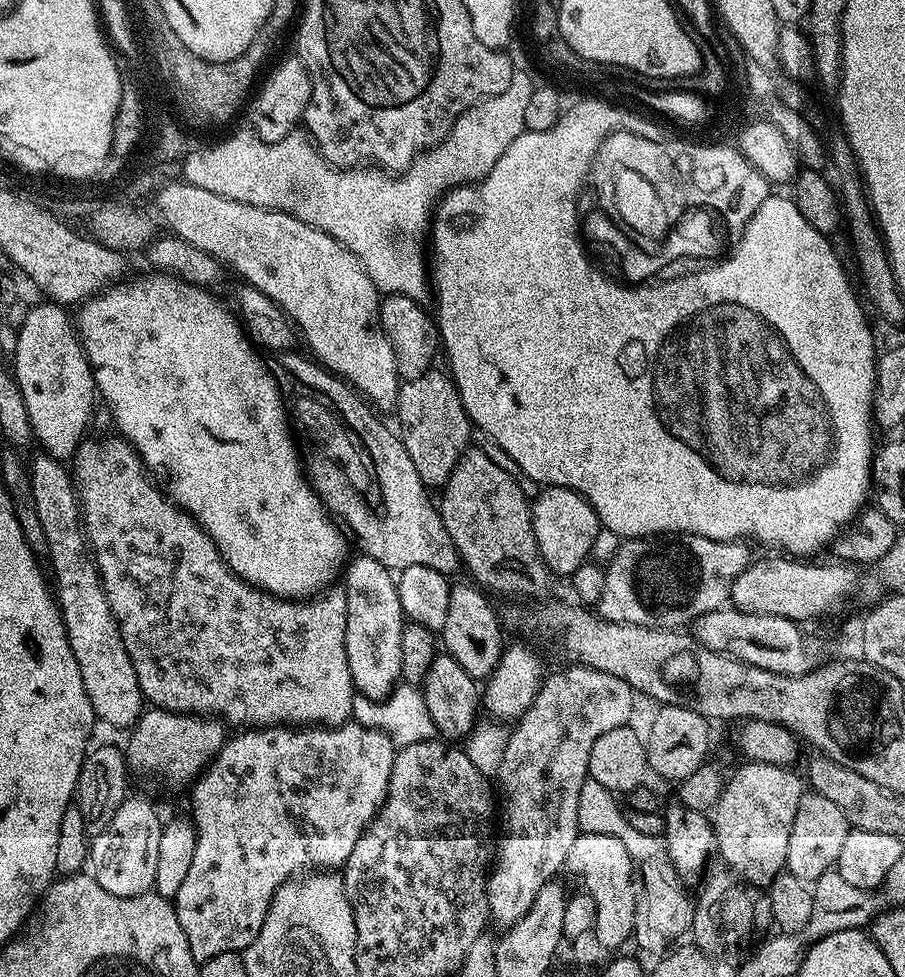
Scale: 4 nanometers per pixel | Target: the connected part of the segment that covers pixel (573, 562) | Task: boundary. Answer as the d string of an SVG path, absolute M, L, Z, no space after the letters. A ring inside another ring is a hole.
M545 487L534 497L530 507L536 545L549 572L568 578L578 566L589 563L591 556L588 555L602 533L600 519L590 502L569 488Z

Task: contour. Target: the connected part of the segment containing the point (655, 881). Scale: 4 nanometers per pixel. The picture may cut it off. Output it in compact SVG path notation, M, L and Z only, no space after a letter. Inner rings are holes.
M655 859L645 863L636 880L636 910L632 938L646 952L660 956L667 953L691 929L695 905L688 900L687 889L671 863Z

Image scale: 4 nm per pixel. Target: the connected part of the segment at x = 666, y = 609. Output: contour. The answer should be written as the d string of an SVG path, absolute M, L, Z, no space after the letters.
M677 532L663 536L637 536L624 544L606 564L598 616L614 624L680 630L699 616L725 607L732 584L752 563L749 545Z

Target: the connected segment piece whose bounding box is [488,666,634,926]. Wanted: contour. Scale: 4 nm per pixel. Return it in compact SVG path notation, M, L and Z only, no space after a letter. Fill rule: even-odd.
M568 666L565 672L556 672L551 676L552 673L541 683L534 702L509 731L506 754L502 754L502 766L498 773L504 837L501 840L499 837L494 871L488 877L488 910L491 919L503 926L518 923L530 906L534 906L538 890L542 890L542 886L557 875L559 868L565 867L580 832L578 798L584 781L589 779L590 750L594 742L606 734L606 730L625 727L632 716L633 690L622 682L622 678L614 678L614 674L583 666Z

